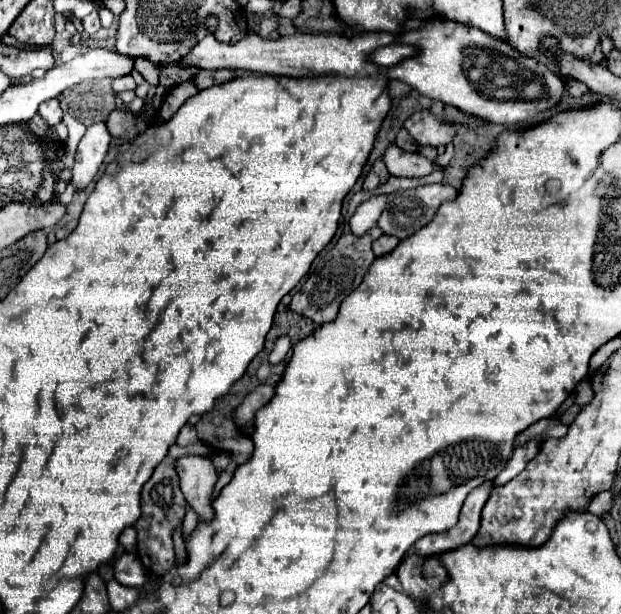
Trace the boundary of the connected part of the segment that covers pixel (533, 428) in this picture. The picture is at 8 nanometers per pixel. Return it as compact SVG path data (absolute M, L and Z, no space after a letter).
M546 418L531 425L527 431L523 431L517 437L515 445L523 445L529 439L547 439L547 438L562 438L568 432L568 426L558 420Z

